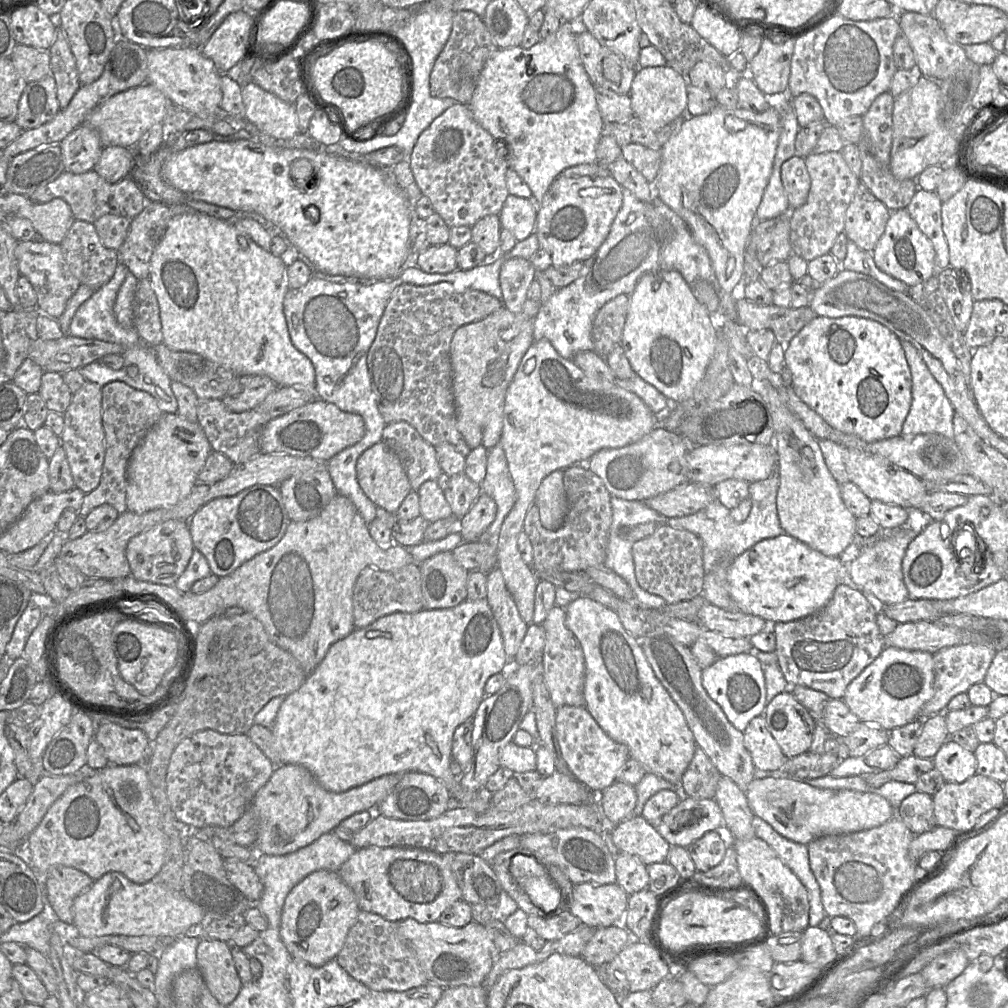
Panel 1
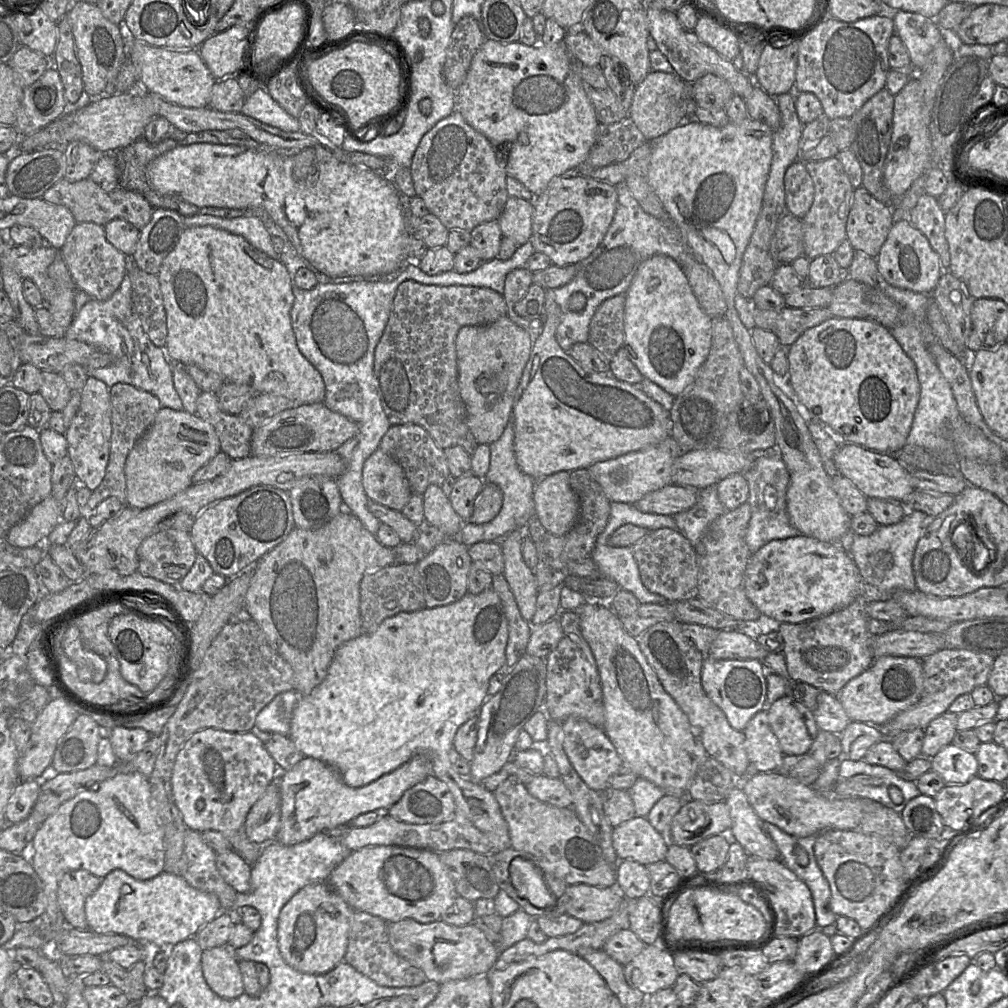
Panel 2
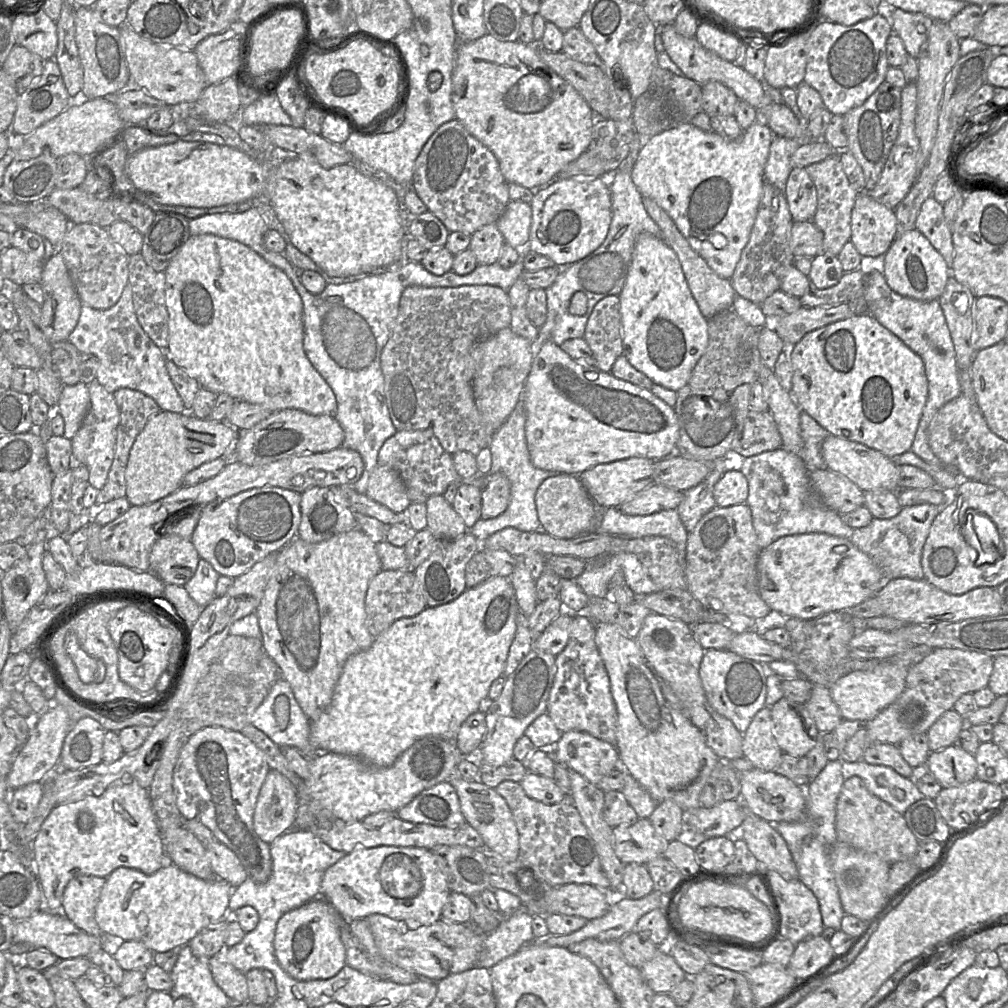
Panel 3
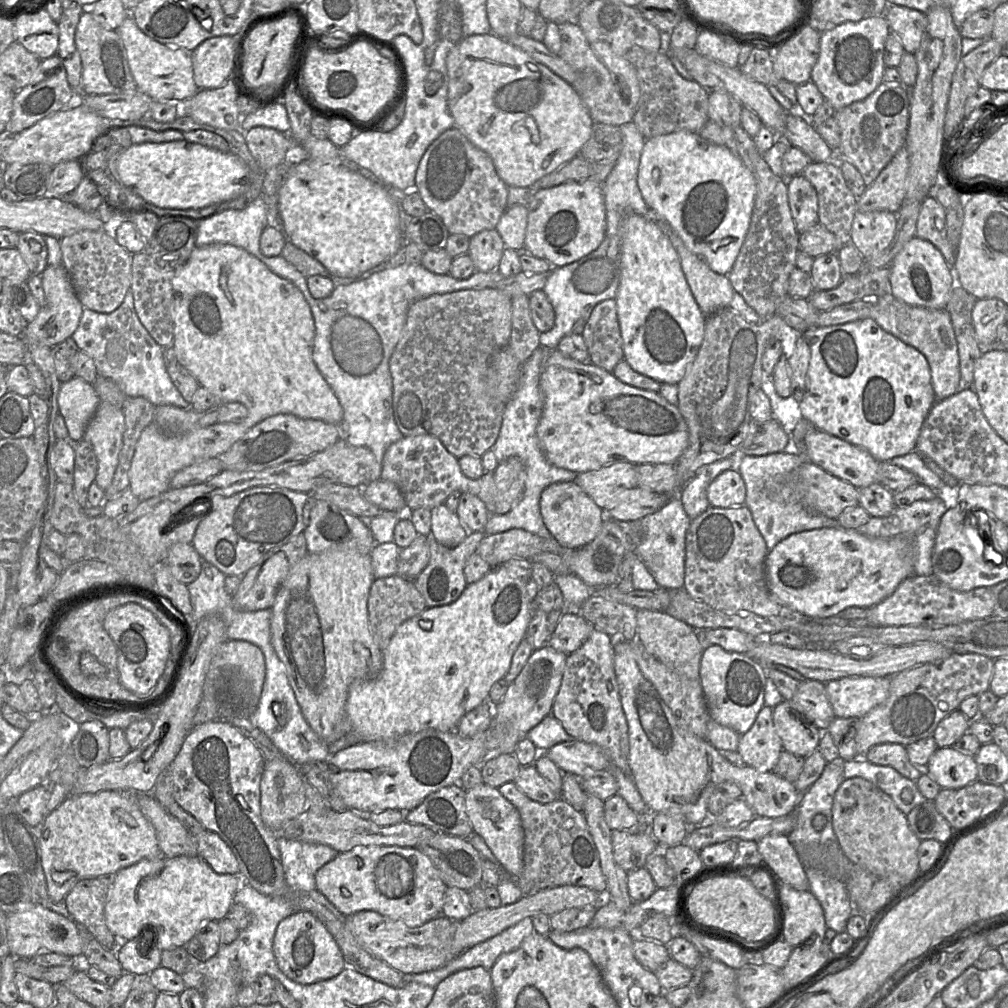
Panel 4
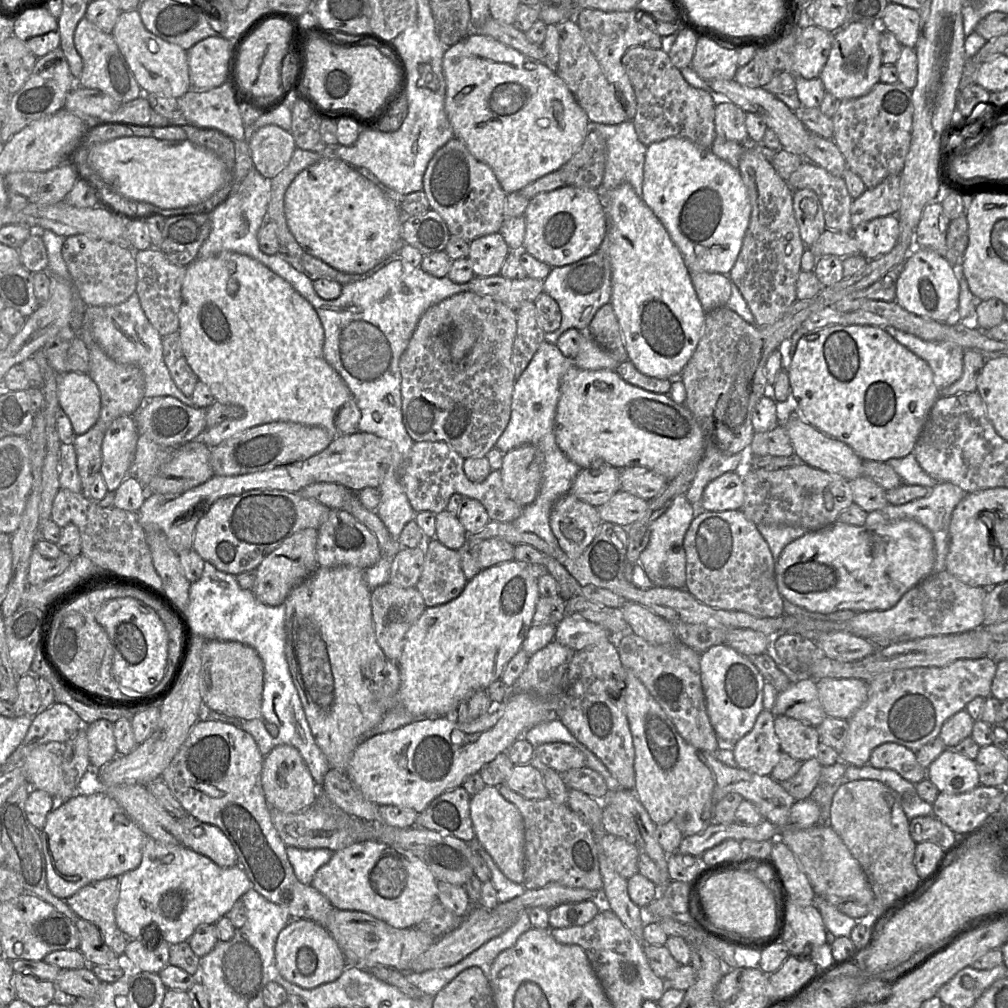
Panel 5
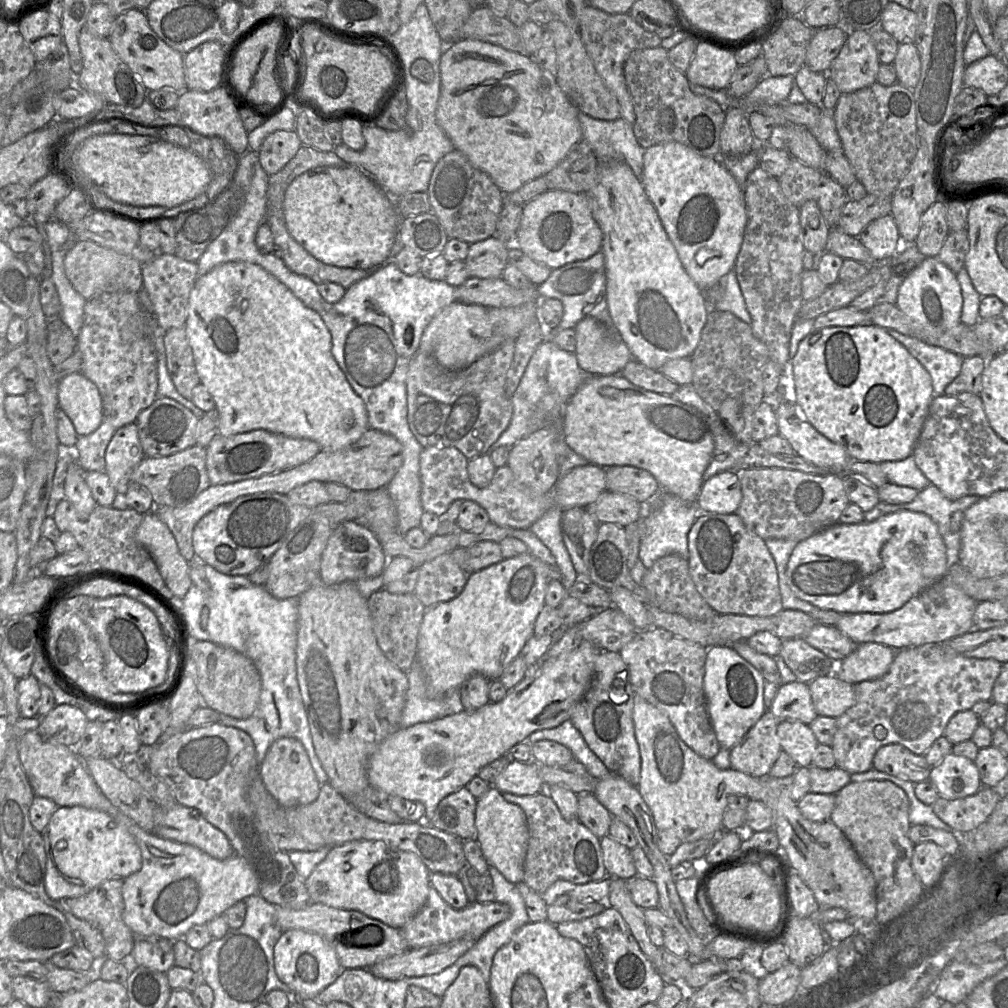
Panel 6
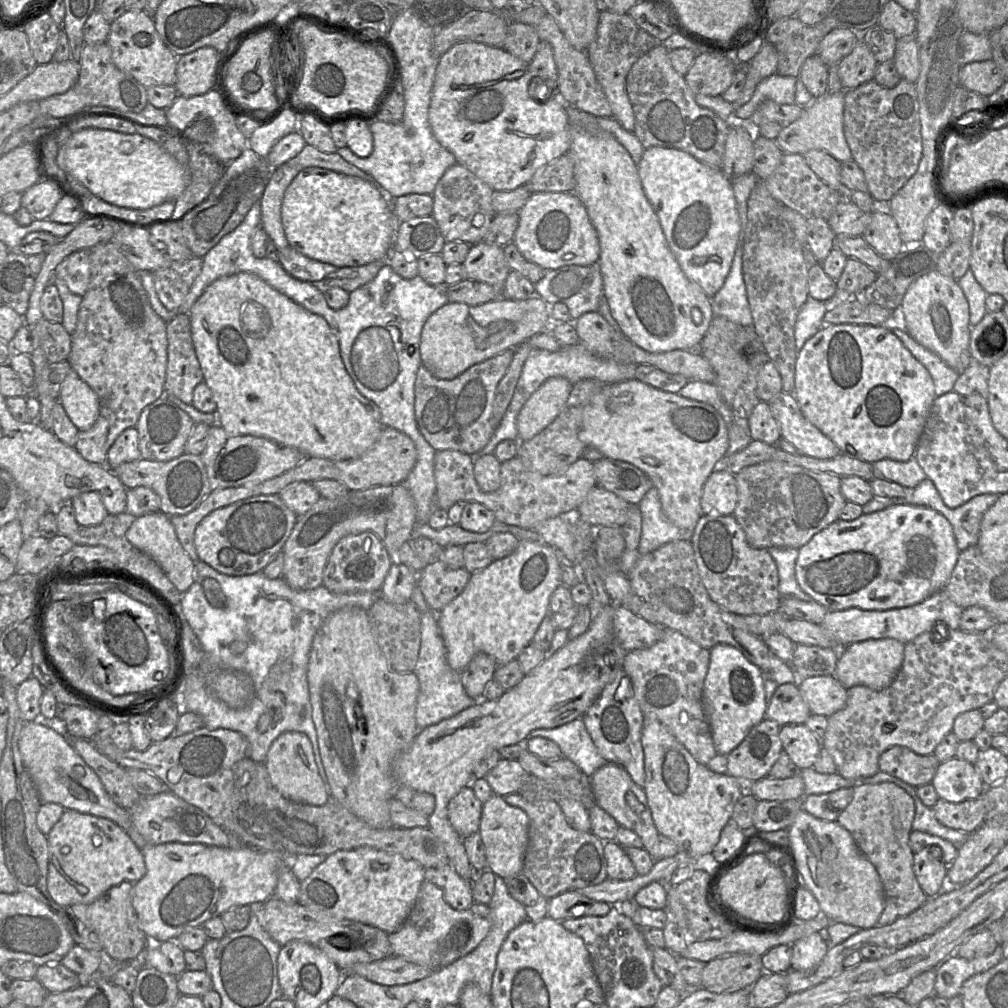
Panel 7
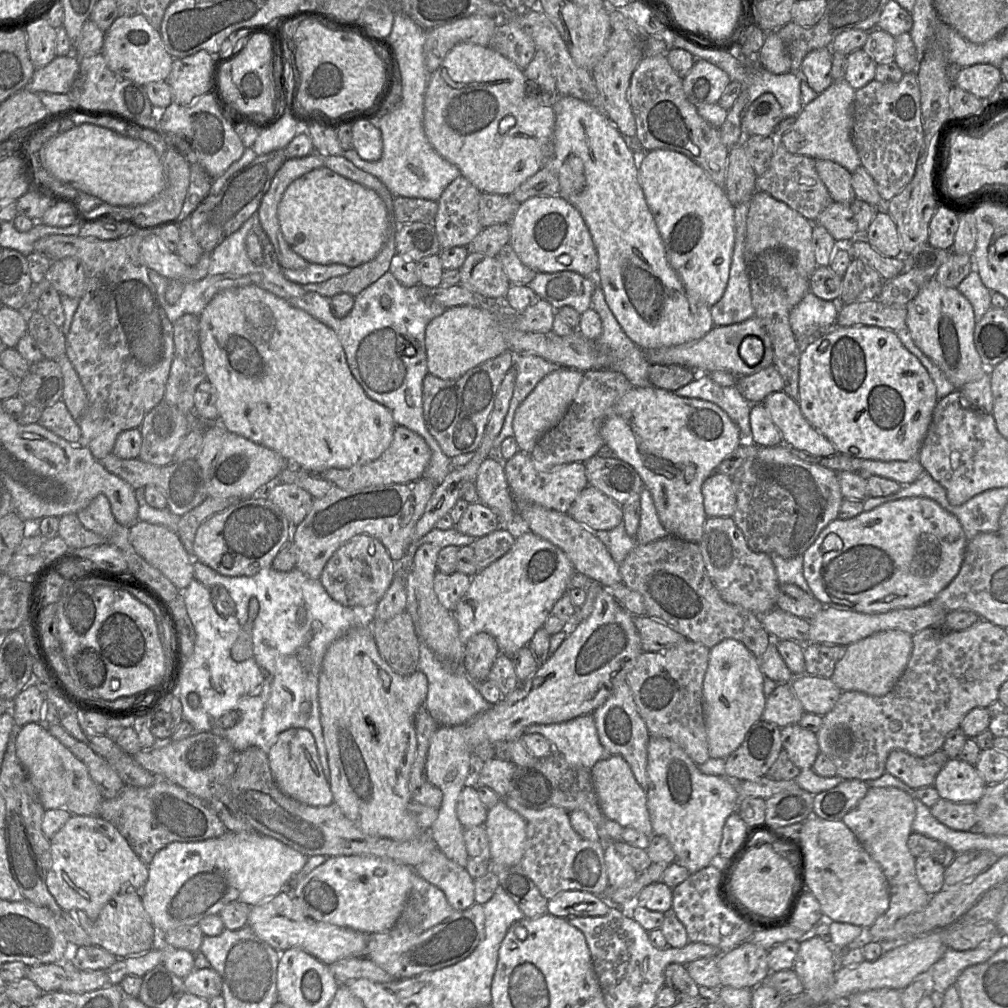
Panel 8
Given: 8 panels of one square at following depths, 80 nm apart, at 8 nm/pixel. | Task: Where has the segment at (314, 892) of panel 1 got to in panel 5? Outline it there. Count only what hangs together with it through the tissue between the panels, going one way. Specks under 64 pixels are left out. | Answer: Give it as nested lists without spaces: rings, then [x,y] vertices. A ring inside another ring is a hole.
[[[291,919],[280,931],[274,953],[281,976],[304,989],[336,980],[348,966],[341,948],[330,933],[322,925],[309,919]]]

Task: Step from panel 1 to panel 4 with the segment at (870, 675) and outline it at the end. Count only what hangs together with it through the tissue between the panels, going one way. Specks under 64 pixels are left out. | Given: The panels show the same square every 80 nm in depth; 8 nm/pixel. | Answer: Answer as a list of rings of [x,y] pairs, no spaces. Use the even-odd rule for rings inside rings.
[[[843,677],[825,683],[836,718],[859,719],[889,694],[890,677]]]

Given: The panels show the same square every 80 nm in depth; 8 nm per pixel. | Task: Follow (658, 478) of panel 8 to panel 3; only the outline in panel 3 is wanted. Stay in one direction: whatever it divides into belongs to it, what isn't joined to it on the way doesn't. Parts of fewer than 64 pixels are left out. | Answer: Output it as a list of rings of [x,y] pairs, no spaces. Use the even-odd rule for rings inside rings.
[[[551,340],[545,341],[533,358],[522,392],[526,411],[525,436],[534,467],[558,474],[579,475],[599,464],[632,457],[659,461],[676,451],[679,424],[673,407],[650,390],[572,359]]]

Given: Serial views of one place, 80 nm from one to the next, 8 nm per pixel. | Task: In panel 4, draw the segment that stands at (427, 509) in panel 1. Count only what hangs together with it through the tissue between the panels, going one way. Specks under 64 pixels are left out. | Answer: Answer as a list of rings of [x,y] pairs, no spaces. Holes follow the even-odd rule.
[[[445,503],[431,509],[431,529],[431,538],[449,548],[462,543],[469,532]]]

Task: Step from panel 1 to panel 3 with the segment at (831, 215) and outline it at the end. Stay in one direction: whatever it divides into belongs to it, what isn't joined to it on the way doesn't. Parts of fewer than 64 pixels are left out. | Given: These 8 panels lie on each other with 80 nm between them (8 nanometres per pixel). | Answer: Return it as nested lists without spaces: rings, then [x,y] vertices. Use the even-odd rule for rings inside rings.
[[[838,155],[810,164],[805,169],[817,189],[817,209],[812,222],[824,235],[822,253],[837,256],[843,246],[850,241],[851,216],[858,193],[852,189]]]

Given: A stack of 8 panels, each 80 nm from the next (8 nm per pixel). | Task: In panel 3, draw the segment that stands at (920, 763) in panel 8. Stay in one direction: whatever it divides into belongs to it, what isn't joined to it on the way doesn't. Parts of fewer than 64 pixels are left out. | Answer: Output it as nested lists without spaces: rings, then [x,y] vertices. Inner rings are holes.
[[[890,743],[870,744],[862,759],[872,765],[884,765],[903,777],[915,777],[916,771],[902,757],[898,745]]]

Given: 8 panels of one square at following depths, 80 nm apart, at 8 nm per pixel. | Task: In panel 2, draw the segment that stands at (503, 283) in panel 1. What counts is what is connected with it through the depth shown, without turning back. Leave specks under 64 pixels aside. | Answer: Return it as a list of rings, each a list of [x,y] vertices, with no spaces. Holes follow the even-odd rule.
[[[527,268],[510,271],[505,279],[503,297],[507,306],[507,316],[518,326],[529,331],[530,321],[521,317],[515,311],[516,304],[525,296],[532,284],[533,273]]]

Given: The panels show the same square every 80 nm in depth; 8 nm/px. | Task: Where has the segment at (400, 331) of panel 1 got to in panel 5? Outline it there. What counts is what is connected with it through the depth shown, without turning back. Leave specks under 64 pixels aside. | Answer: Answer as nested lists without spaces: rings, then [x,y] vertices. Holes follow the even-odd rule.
[[[472,291],[455,294],[425,311],[399,361],[403,423],[414,442],[445,442],[464,459],[483,457],[495,447],[511,417],[515,384],[511,358],[516,333],[513,309]],[[454,315],[470,315],[476,329],[476,341],[462,360],[454,360],[450,355],[449,341],[455,333],[455,328],[451,328]]]

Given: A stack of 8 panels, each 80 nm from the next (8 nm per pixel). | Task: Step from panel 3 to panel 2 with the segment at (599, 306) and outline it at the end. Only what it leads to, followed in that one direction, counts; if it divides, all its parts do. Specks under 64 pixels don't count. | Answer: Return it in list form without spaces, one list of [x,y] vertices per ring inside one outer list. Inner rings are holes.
[[[625,294],[605,300],[595,311],[588,343],[609,363],[624,342]]]

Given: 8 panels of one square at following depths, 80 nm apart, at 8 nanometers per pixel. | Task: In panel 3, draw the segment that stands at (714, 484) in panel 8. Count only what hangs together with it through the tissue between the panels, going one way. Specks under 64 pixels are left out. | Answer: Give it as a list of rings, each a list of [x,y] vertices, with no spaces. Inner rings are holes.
[[[737,468],[725,471],[714,487],[714,498],[718,507],[744,504],[748,493],[748,481]]]

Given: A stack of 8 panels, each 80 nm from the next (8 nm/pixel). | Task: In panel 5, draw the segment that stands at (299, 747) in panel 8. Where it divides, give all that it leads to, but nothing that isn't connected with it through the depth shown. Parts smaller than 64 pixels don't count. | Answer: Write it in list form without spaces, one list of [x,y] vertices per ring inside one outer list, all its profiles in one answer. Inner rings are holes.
[[[287,744],[275,746],[264,757],[261,783],[269,806],[283,812],[294,813],[306,810],[318,797],[318,786],[300,752]]]

